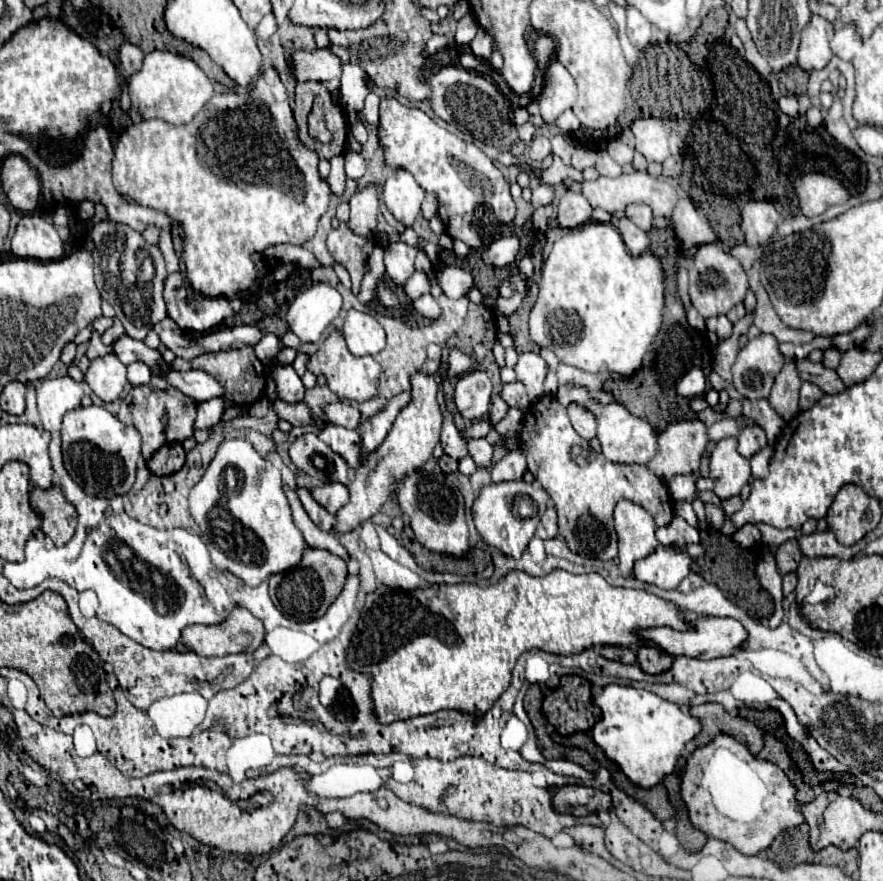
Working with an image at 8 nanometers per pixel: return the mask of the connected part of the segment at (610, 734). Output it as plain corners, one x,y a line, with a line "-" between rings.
606,685
594,703
602,709
602,719
592,727
594,743
610,761
618,763
634,785
646,789
658,785
674,771
684,745
700,733
698,719
646,689

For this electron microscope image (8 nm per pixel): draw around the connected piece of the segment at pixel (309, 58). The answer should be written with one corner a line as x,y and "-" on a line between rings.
328,49
314,51
294,51
294,77
296,81
320,81
330,95
340,101
340,77
342,77
342,61

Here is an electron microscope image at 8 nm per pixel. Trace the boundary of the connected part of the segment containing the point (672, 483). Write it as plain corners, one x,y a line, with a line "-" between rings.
674,477
674,479
666,481
666,487
674,501
692,501
694,481
690,477

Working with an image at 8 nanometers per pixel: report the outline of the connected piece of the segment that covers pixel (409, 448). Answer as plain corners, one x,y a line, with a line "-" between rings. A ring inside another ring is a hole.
442,361
436,375
430,375
430,373
424,373
422,369
418,369
410,377
410,385
412,385
410,403
398,413
394,425
392,425
392,431
388,433
384,443
376,451
372,451
366,465
362,465
362,469
358,469
354,481
350,483
348,505
344,505
336,513
334,533
352,531
362,521
376,515
378,509
392,495
394,481
404,477
406,473
412,473
414,469
422,467
432,457
432,451
440,439
440,429
442,429
442,411
438,405
438,389
440,389
440,381
446,379
446,373
448,373
448,363

